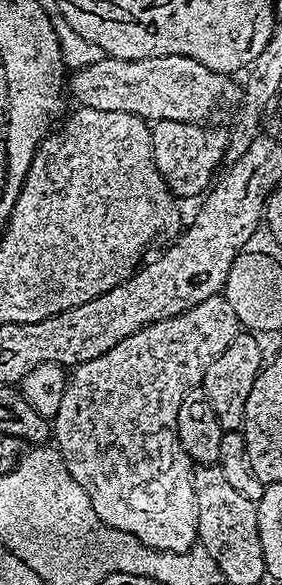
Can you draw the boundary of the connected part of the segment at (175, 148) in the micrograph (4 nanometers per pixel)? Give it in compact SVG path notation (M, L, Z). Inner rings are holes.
M161 121L151 127L153 158L172 188L184 187L189 194L206 192L216 178L215 170L224 166L228 132L214 131L211 125L185 121Z

